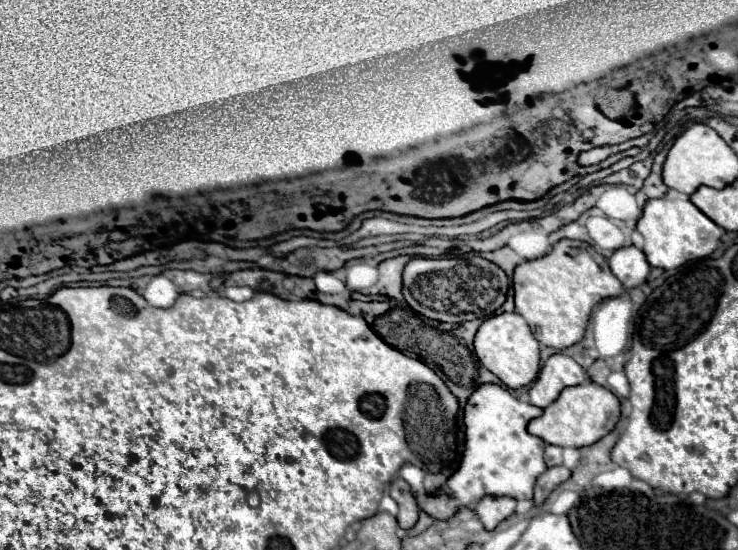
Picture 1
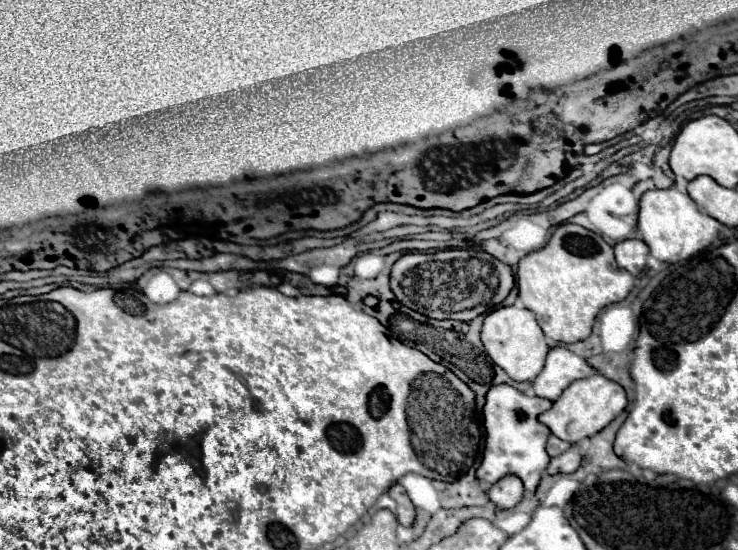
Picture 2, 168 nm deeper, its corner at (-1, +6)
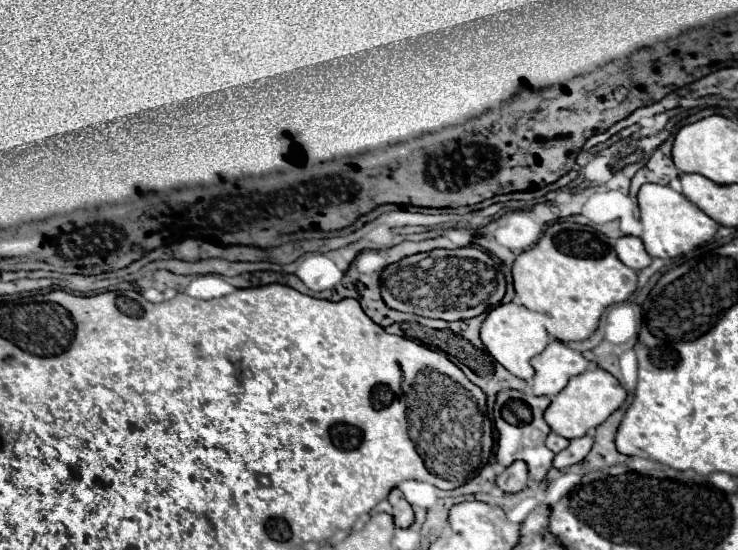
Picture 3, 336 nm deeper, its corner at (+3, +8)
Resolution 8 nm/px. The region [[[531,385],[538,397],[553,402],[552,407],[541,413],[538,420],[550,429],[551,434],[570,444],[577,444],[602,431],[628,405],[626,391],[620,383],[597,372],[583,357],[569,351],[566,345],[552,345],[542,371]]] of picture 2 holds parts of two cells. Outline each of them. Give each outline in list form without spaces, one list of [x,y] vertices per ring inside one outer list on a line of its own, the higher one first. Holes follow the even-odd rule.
[[[552,345],[552,348],[547,353],[545,359],[545,365],[540,371],[540,374],[536,377],[534,382],[531,382],[533,386],[533,393],[538,397],[543,397],[544,399],[549,399],[554,402],[566,387],[570,386],[570,383],[577,381],[577,379],[584,379],[586,377],[591,377],[596,374],[597,370],[591,367],[587,361],[576,353],[569,351],[566,345]]]
[[[596,372],[591,377],[577,379],[570,383],[570,386],[566,387],[560,397],[553,402],[552,407],[540,414],[538,420],[550,429],[551,434],[570,444],[577,444],[582,439],[599,433],[616,416],[622,414],[628,405],[626,395],[626,391],[620,383]]]

